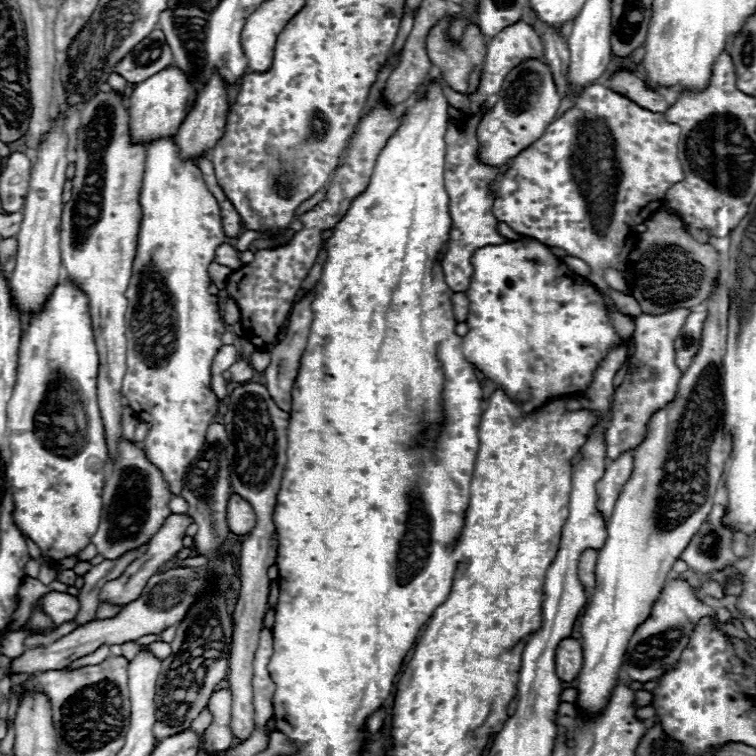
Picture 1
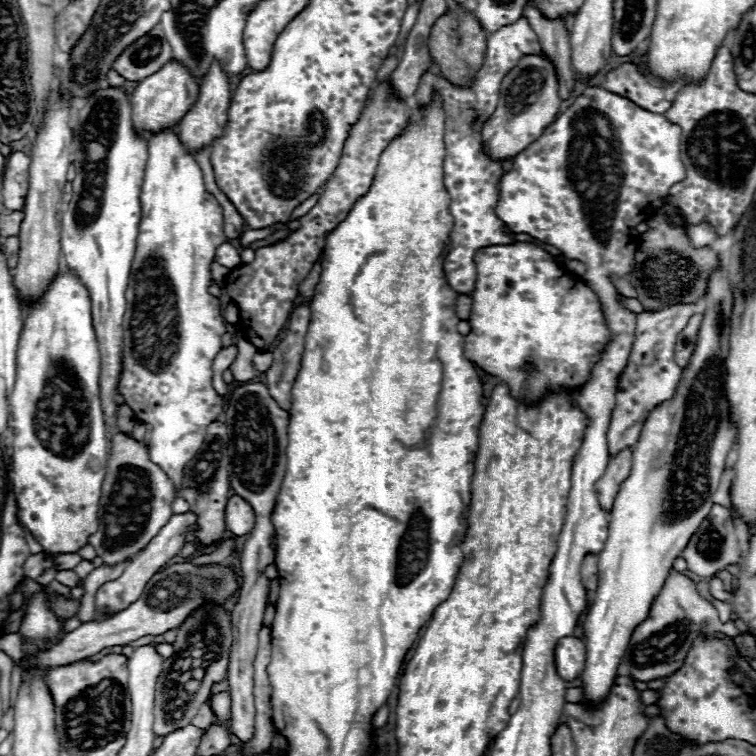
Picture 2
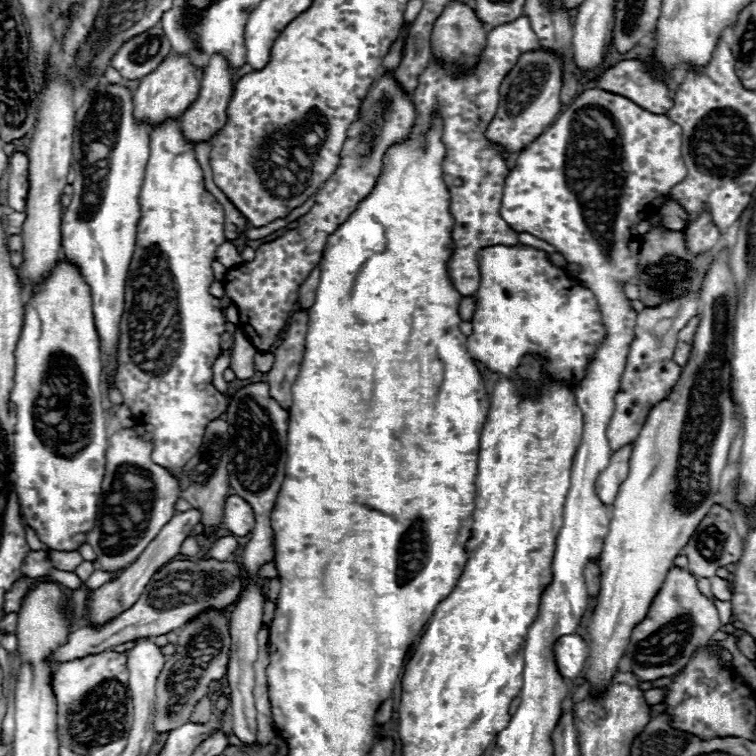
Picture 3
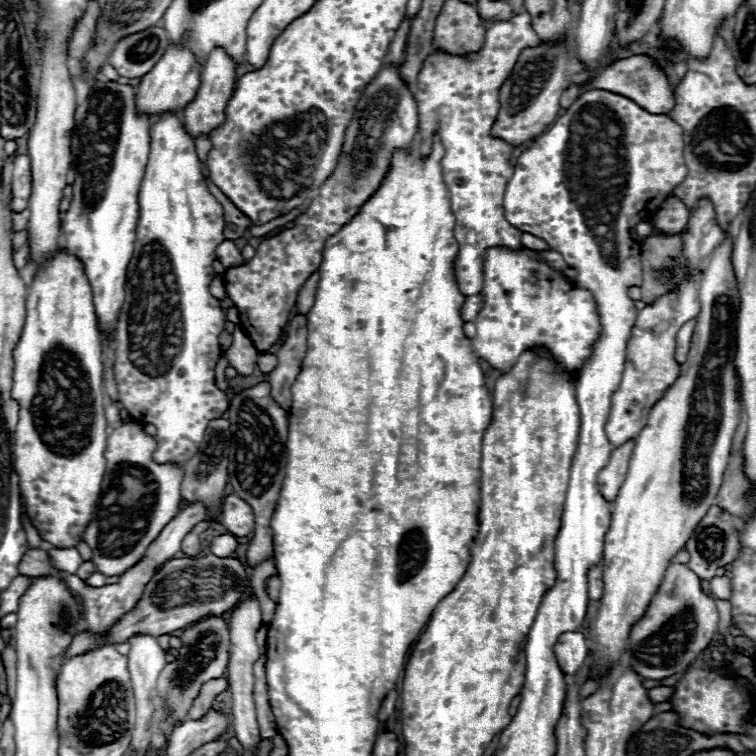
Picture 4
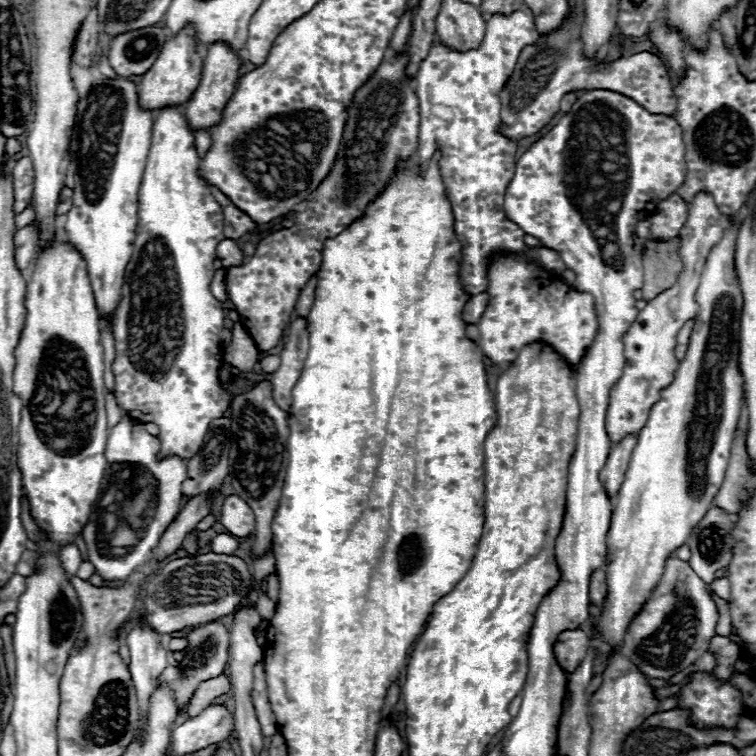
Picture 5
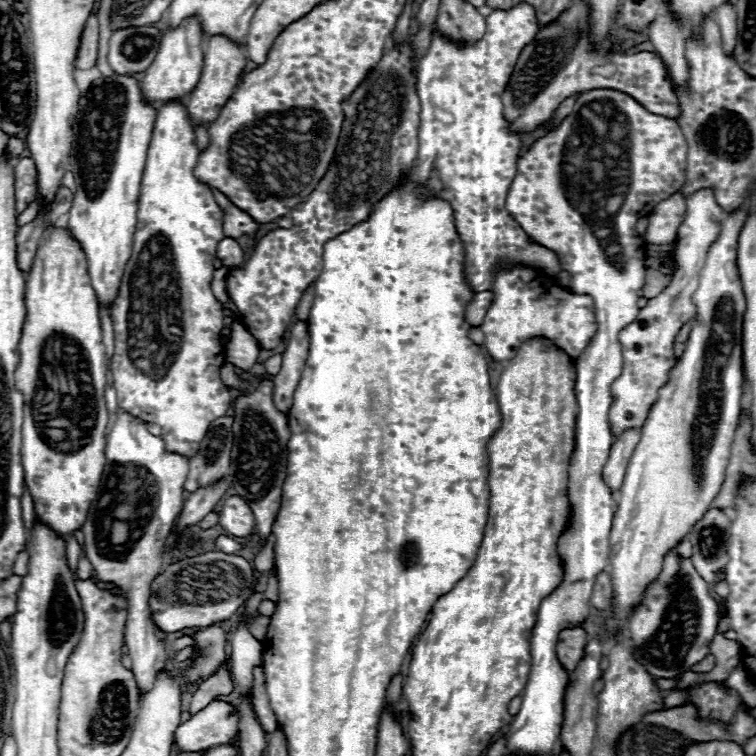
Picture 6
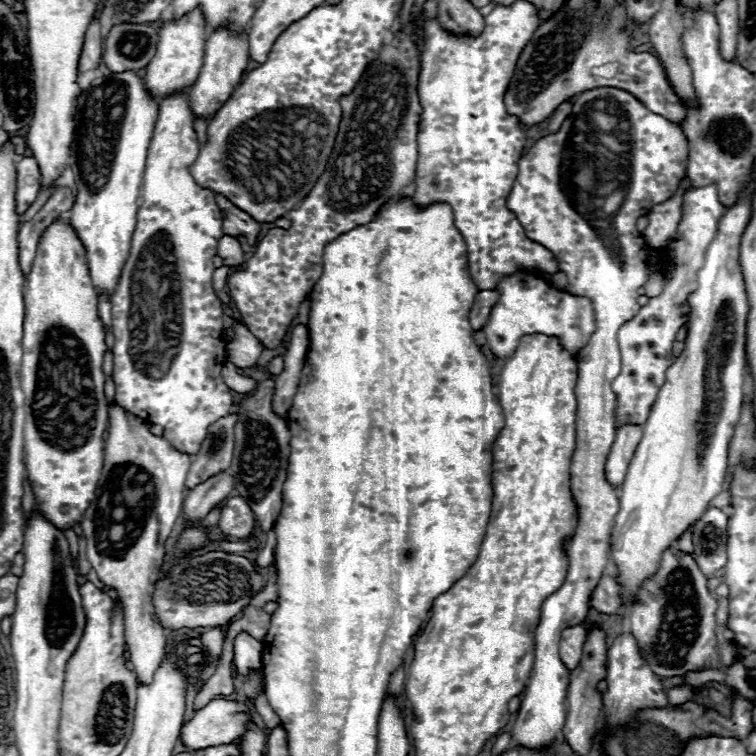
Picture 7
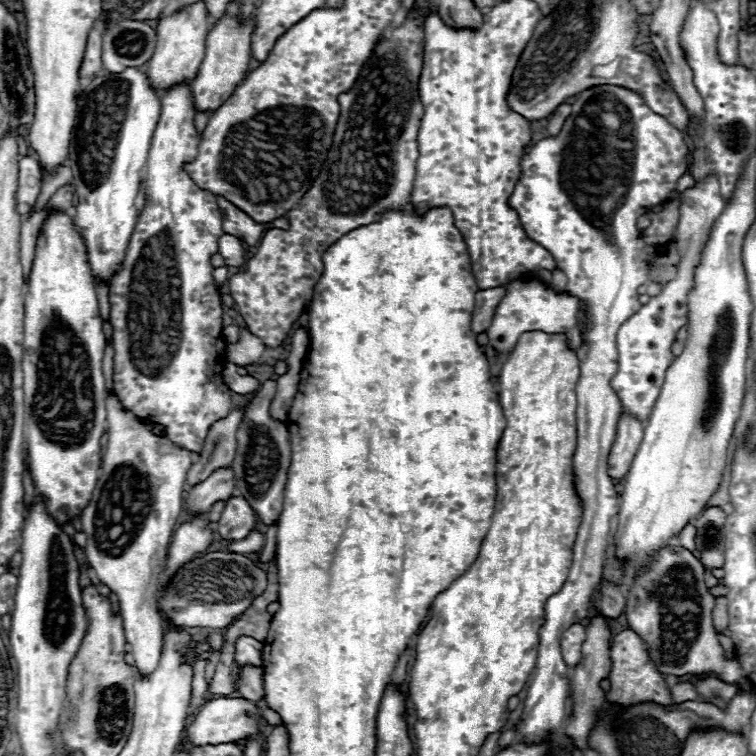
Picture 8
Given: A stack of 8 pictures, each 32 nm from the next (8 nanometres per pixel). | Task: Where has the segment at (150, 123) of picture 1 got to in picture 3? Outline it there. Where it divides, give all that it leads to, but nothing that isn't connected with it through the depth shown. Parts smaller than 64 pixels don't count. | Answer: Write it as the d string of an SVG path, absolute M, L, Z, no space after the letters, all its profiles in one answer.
M170 52L162 64L150 76L144 76L134 90L134 116L136 120L146 120L150 126L164 122L166 118L178 118L184 110L196 100L200 88L200 80L196 76L194 64L190 64L188 56Z

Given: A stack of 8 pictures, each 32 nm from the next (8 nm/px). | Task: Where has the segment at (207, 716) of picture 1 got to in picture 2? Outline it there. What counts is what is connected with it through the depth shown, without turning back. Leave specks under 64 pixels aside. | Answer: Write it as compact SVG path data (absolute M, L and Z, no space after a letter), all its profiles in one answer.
M206 700L206 702L202 704L202 708L198 710L198 714L194 716L192 724L198 726L198 728L206 728L214 718L216 718L216 716L214 716L214 712L212 712L212 708L210 708L210 700Z

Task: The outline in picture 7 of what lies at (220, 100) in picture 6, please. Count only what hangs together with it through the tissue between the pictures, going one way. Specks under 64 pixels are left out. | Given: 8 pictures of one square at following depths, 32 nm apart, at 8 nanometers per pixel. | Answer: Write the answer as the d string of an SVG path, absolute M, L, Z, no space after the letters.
M218 28L214 30L208 40L206 40L206 54L204 54L204 64L200 68L198 80L192 84L188 98L190 98L190 108L196 116L206 116L212 118L218 108L232 96L234 88L242 82L246 66L248 66L248 34L236 34L228 28Z

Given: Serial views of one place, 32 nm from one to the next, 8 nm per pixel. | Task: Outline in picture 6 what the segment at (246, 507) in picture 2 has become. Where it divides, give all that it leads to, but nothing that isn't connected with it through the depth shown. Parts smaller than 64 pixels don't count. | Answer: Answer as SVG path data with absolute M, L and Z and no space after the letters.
M240 496L226 498L220 508L220 526L228 536L250 536L254 532L256 520L246 500L242 500Z

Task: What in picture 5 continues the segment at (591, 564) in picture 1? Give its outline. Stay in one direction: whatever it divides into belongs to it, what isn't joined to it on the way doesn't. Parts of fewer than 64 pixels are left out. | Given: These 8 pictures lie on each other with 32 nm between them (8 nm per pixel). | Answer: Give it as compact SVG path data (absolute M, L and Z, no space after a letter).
M602 570L594 572L592 584L590 584L590 600L596 606L604 606L604 598L608 594L608 584L606 584L606 574Z

